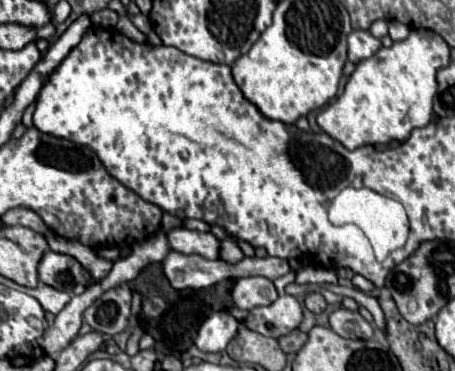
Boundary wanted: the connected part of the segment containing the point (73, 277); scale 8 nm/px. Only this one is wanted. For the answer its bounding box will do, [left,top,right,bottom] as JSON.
[38,251,84,293]

